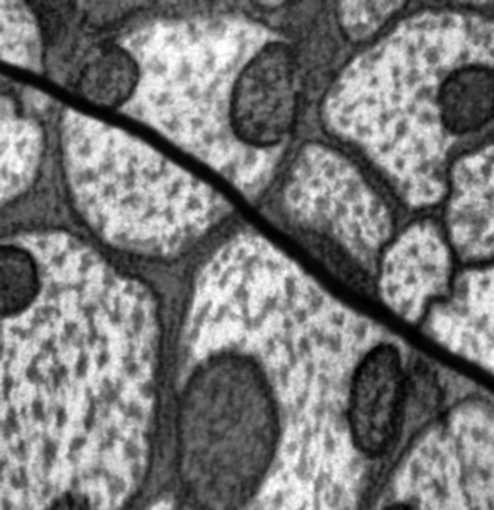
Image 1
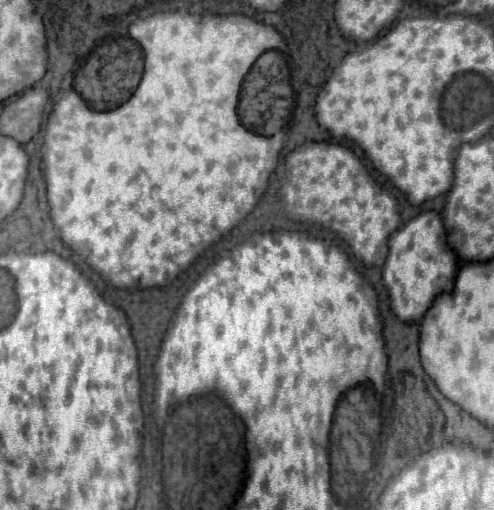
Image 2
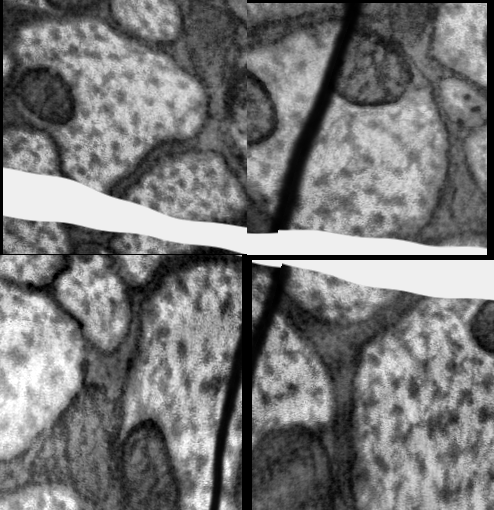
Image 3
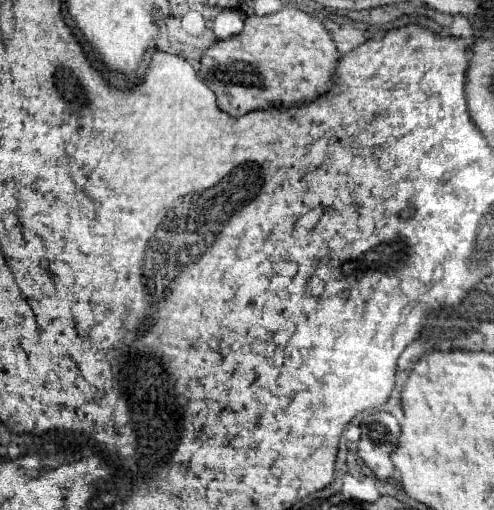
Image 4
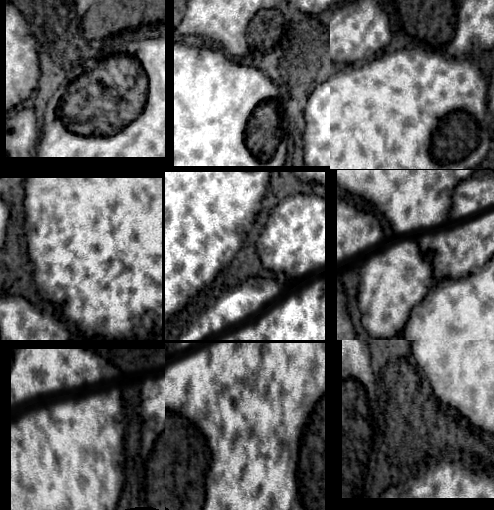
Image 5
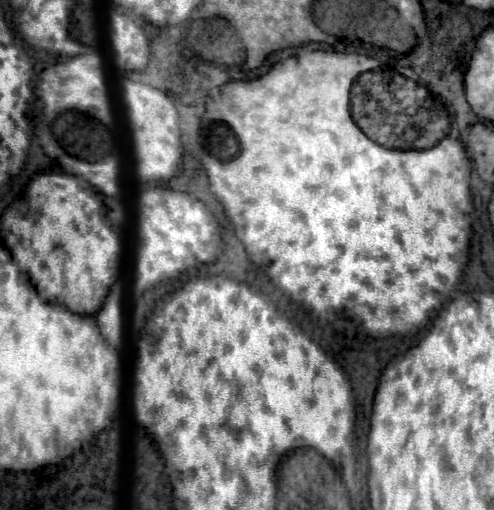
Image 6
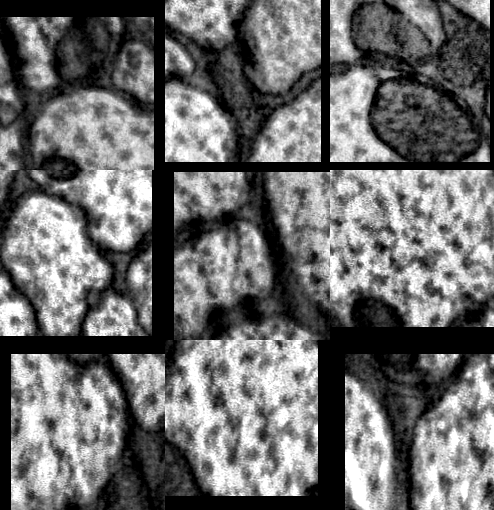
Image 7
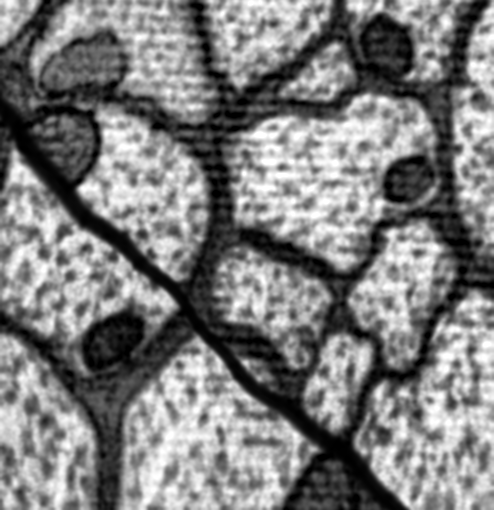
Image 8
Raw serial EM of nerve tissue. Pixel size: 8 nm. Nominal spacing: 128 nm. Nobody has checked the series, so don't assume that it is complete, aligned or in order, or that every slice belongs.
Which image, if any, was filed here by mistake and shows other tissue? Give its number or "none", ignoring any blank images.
4

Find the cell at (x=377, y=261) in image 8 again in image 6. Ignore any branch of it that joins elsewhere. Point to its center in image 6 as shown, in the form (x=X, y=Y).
(x=54, y=232)

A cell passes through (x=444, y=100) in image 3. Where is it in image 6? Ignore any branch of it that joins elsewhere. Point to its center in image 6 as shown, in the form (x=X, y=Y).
(x=492, y=158)

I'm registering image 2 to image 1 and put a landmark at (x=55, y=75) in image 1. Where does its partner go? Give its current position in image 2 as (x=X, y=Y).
(x=65, y=58)

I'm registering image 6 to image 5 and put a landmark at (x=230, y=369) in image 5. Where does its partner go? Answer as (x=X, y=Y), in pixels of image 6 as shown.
(x=232, y=388)

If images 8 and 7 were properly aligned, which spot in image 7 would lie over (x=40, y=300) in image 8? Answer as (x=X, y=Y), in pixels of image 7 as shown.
(x=464, y=297)

